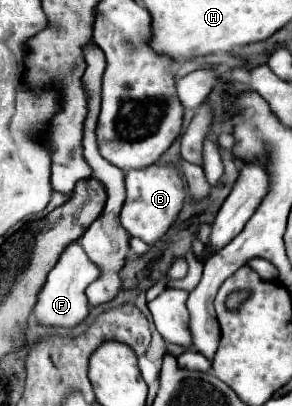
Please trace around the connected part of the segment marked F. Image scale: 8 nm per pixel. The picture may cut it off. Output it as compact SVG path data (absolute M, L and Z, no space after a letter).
M74 241L60 257L60 261L56 263L56 267L50 271L48 281L44 285L44 289L38 295L38 303L34 309L36 315L36 323L46 325L46 327L66 327L72 329L76 325L80 325L86 317L88 317L88 299L84 295L86 287L96 281L100 277L100 269L98 265L94 265L84 249L80 247L78 241Z

